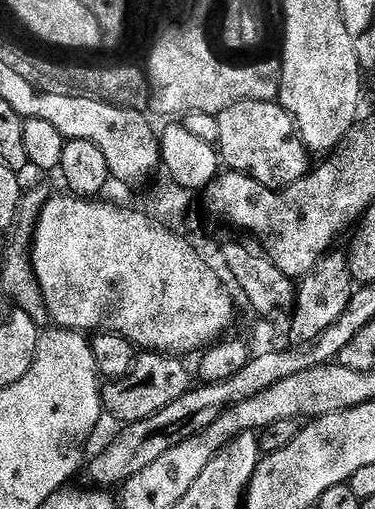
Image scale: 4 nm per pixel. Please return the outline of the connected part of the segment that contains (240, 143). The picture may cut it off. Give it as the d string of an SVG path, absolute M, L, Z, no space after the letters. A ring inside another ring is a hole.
M242 100L219 113L217 151L232 172L244 172L273 189L289 188L308 175L306 145L297 135L294 118L282 104L269 100Z

